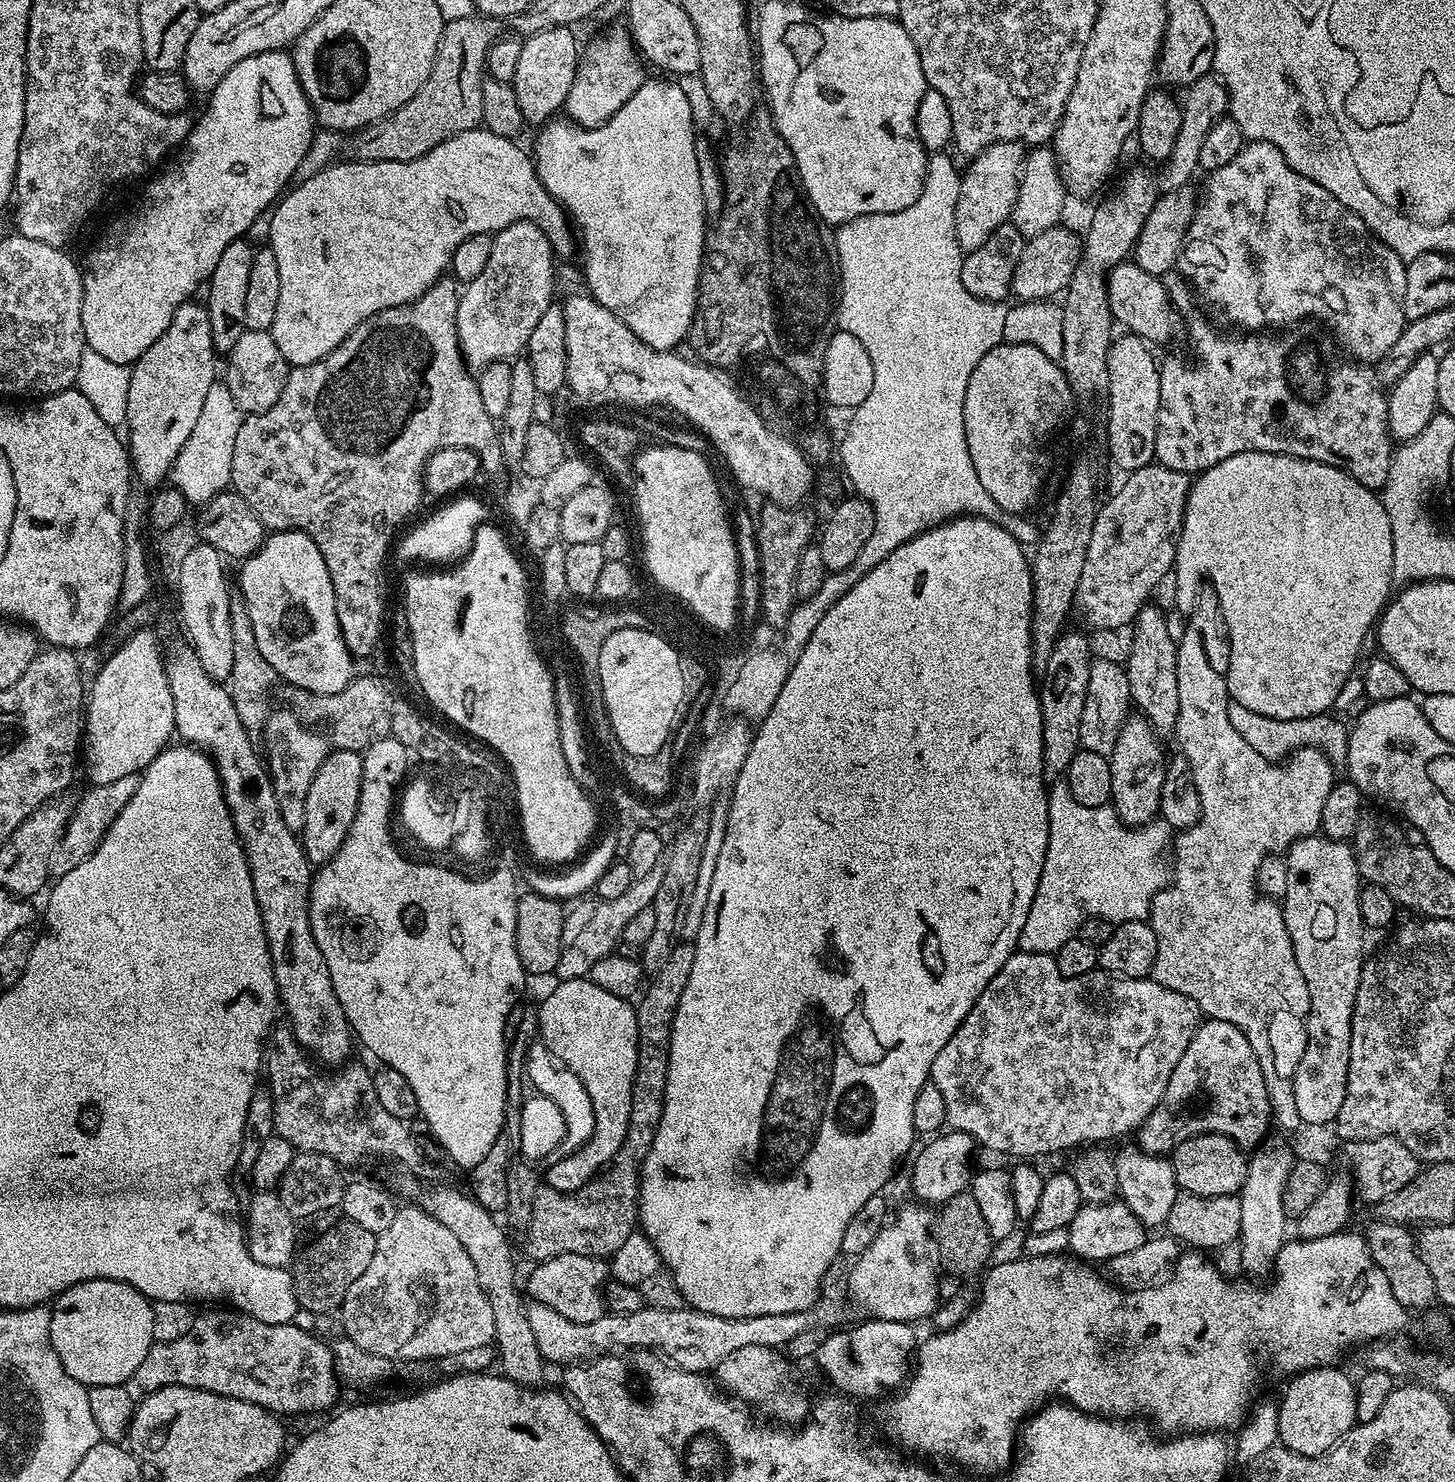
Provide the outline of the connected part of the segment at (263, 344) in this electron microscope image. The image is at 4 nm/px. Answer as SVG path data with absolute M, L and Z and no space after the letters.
M245 329L228 354L228 368L224 383L238 403L241 413L252 415L264 413L274 406L286 386L286 378L291 372L290 365L274 342L271 331L250 331Z

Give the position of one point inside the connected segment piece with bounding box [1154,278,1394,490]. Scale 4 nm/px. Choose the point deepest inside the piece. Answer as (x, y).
(1283, 394)

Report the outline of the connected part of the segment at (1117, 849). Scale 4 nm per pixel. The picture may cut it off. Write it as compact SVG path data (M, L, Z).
M1061 778L1049 787L1048 790L1048 845L1046 846L1046 862L1042 866L1042 878L1038 878L1038 894L1034 894L1034 902L1030 902L1030 914L1026 914L1026 926L1022 926L1022 934L1020 935L1019 951L1022 952L1046 952L1054 954L1066 942L1070 942L1070 938L1077 935L1082 926L1082 922L1091 916L1098 918L1106 918L1113 922L1121 920L1148 920L1152 911L1152 899L1155 898L1157 892L1160 891L1166 880L1166 860L1164 868L1164 860L1160 855L1165 855L1166 844L1164 848L1164 839L1168 835L1173 835L1174 829L1163 820L1157 818L1151 820L1150 823L1143 826L1129 826L1121 820L1115 807L1105 806L1103 808L1095 808L1094 806L1082 806L1082 802L1074 802L1074 798L1070 794L1070 786L1067 779Z

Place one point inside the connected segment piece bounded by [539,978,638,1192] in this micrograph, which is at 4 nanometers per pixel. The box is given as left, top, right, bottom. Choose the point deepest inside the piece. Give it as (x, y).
(593, 1033)

